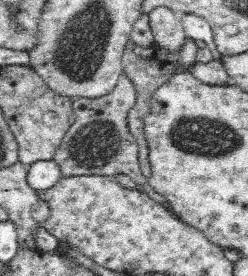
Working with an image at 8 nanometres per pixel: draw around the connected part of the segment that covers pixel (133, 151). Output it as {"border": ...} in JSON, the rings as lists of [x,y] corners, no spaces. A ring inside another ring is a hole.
{"border":[[[122,72],[117,84],[106,94],[97,98],[77,97],[71,99],[74,124],[64,135],[53,160],[58,164],[61,175],[126,175],[135,184],[146,185],[148,178],[141,172],[137,160],[138,146],[134,136],[128,132],[126,115],[136,101],[136,88],[132,78]]]}

